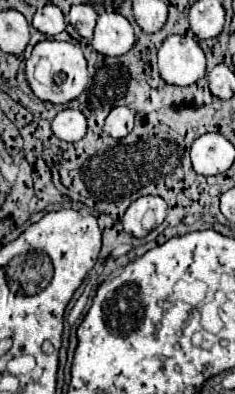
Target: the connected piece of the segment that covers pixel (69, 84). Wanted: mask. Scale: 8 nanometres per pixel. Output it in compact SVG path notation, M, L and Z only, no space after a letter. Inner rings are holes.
M45 39L39 41L27 59L25 67L25 79L33 93L41 101L49 103L69 103L81 95L81 91L87 85L87 61L83 57L83 51L79 45L73 43L63 43L55 39Z

